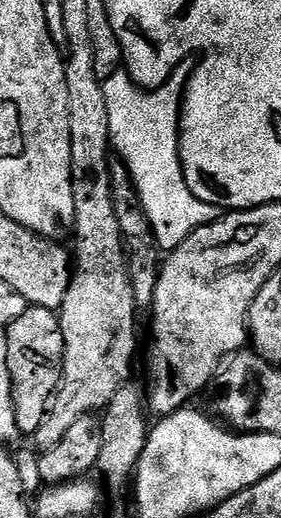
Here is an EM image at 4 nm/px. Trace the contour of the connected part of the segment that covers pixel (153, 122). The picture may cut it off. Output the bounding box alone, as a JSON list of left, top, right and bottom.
[102,61,220,253]

